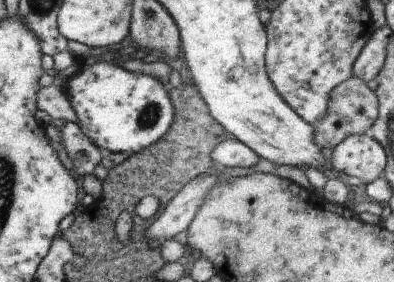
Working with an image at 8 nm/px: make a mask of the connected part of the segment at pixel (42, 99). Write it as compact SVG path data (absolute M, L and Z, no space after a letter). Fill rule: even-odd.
M57 85L40 87L36 94L36 104L39 110L43 110L53 123L71 121L77 123L78 118L71 108L70 102L64 90Z

